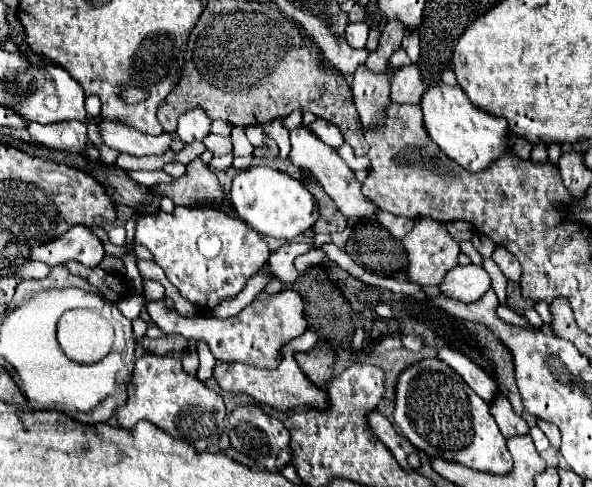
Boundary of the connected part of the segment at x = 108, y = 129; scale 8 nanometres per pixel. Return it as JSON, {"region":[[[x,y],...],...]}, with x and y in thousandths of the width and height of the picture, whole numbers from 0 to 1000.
{"region":[[[167,240],[167,248],[171,248],[171,257],[167,257],[171,285],[184,302],[191,302],[204,314],[218,314],[225,322],[245,322],[245,318],[275,318],[285,310],[289,281],[282,273],[255,281],[248,273],[218,265],[208,253],[191,253],[177,240]]]}

